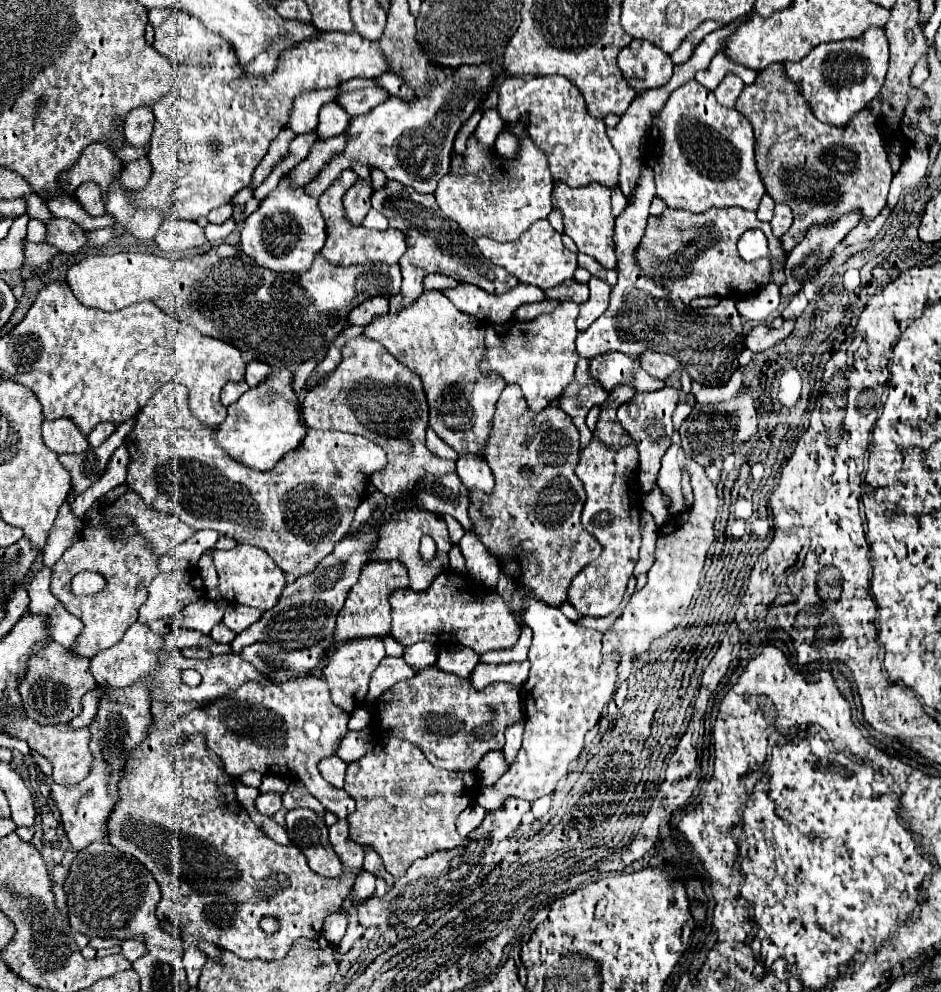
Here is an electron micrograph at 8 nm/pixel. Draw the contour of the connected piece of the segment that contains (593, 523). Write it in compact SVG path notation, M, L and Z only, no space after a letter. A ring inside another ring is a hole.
M598 438L580 452L580 464L576 466L578 478L584 482L586 504L582 510L582 526L602 544L600 558L586 564L570 586L570 604L584 616L606 616L618 608L624 598L628 580L638 560L640 550L640 514L642 514L642 490L636 486L638 470L636 444L612 450Z

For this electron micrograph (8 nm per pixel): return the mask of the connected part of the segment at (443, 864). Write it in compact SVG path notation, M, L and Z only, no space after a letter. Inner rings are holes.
M508 798L506 804L504 804L504 816L510 816L512 820L502 820L502 814L500 814L500 812L488 812L486 818L484 818L484 822L482 822L482 826L476 828L474 832L470 832L468 838L464 840L464 844L462 844L460 848L434 852L434 854L430 854L430 856L426 856L426 858L422 858L422 860L416 860L416 862L408 868L408 872L406 872L400 880L396 880L396 884L394 884L394 876L384 870L382 860L378 858L378 854L376 854L374 850L370 850L370 846L362 846L366 854L363 863L363 868L366 872L362 872L362 876L356 880L350 900L352 900L352 902L362 902L365 901L366 898L370 898L370 896L374 894L374 890L376 890L376 878L382 878L388 886L394 886L394 888L390 888L390 892L388 892L386 896L382 896L382 898L372 896L372 898L366 900L364 904L360 904L360 906L358 906L358 922L360 922L362 926L380 926L380 924L398 926L398 924L410 924L410 922L416 926L416 924L420 924L420 922L424 922L424 920L428 918L428 912L438 912L438 910L442 910L442 908L450 908L450 906L454 904L454 884L460 884L460 886L480 884L480 878L486 878L486 876L492 872L492 868L498 866L498 858L496 858L498 852L500 852L498 846L500 846L504 840L508 840L508 838L516 832L516 828L520 826L520 820L514 820L514 818L522 818L528 810L530 810L528 801L518 798Z

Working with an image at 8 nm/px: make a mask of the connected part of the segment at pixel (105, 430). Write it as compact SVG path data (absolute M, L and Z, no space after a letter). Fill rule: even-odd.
M102 422L102 424L94 426L92 432L88 434L88 442L90 442L90 446L100 446L100 444L102 444L114 430L116 430L116 426L114 426L112 422L110 422L110 424Z

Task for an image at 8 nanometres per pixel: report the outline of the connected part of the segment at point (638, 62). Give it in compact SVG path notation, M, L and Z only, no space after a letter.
M632 40L632 44L618 54L618 66L638 94L664 86L672 78L674 68L668 54L644 40Z

